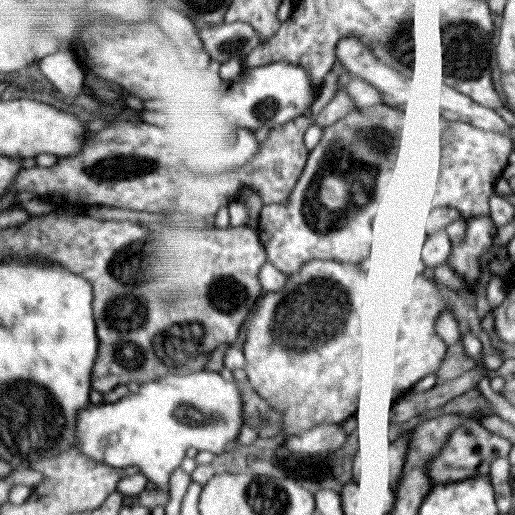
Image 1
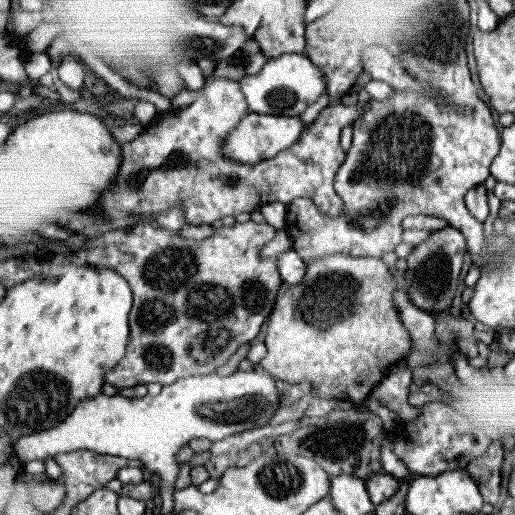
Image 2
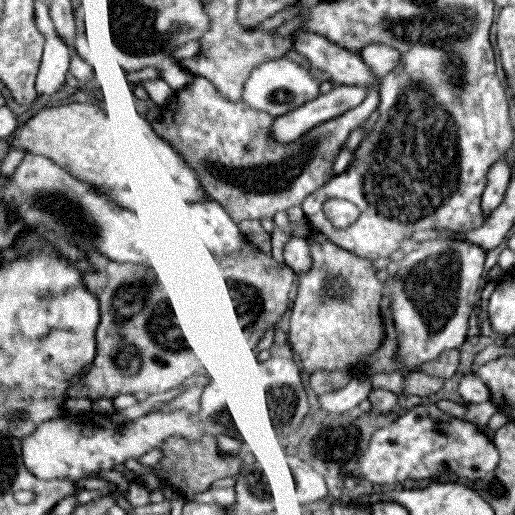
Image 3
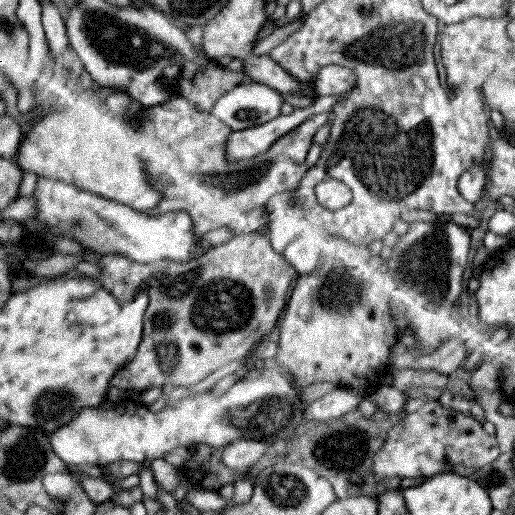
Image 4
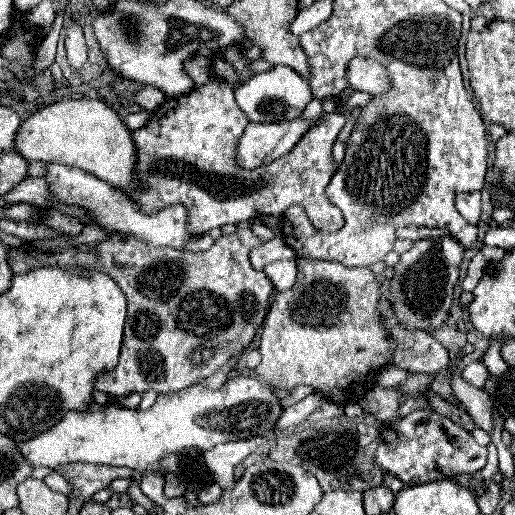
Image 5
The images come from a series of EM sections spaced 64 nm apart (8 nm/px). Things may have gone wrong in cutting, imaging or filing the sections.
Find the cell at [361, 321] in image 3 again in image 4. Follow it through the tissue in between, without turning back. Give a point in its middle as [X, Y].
[338, 326]

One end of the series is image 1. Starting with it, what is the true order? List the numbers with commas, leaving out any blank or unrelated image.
1, 2, 5, 4, 3

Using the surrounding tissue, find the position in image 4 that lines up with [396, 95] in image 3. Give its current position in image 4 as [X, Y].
[348, 106]

